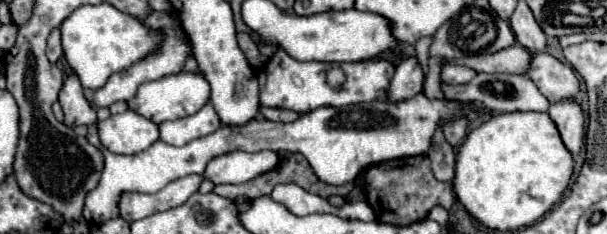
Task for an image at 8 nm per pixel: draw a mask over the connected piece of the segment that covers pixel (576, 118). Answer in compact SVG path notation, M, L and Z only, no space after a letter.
M564 99L552 103L548 113L558 125L564 145L568 145L568 149L576 155L584 143L584 111L580 103L574 99Z

